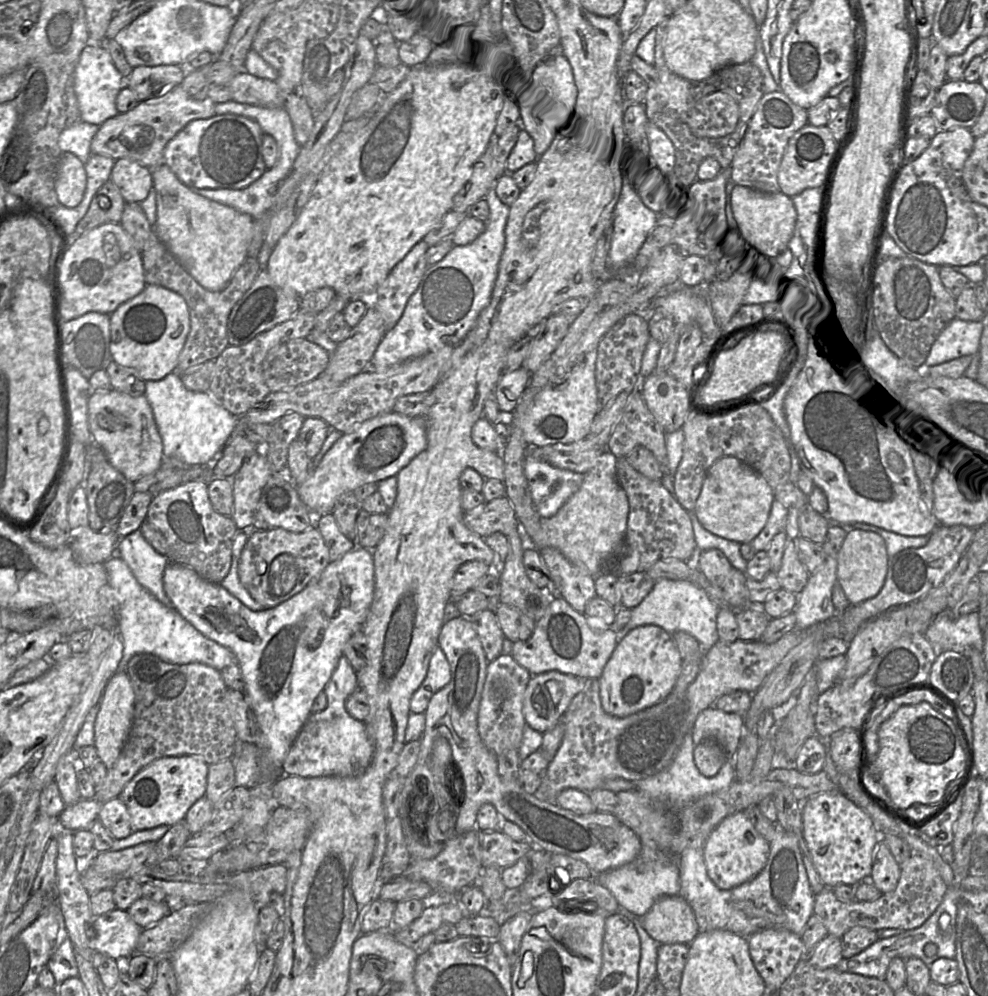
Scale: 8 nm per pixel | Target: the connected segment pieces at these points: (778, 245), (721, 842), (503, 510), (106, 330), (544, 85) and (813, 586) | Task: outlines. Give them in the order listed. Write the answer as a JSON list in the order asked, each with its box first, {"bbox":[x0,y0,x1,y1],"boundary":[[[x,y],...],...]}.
[{"bbox":[732,185,797,261],"boundary":[[[736,185],[732,191],[734,218],[744,246],[755,257],[779,261],[788,249],[797,220],[792,197],[784,193],[765,193],[746,186]]]},{"bbox":[704,811,770,890],"boundary":[[[744,811],[726,816],[710,833],[704,847],[709,878],[722,890],[729,890],[756,877],[764,868],[770,843],[756,830]]]},{"bbox":[463,495,521,538],"boundary":[[[506,495],[464,511],[463,521],[465,525],[485,538],[494,532],[504,535],[521,528],[514,508]]]},{"bbox":[63,312,111,379],"boundary":[[[87,312],[63,321],[63,355],[66,366],[76,368],[84,378],[90,379],[94,372],[106,370],[111,363],[110,315]]]},{"bbox":[519,55,575,157],"boundary":[[[563,55],[548,57],[532,72],[522,99],[519,123],[532,137],[534,150],[540,157],[549,147],[560,122],[575,101],[575,83],[568,60]]]},{"bbox":[794,556,837,629],"boundary":[[[837,556],[827,557],[825,562],[810,573],[808,582],[797,595],[794,609],[796,629],[807,629],[836,613],[832,590],[837,581]]]}]

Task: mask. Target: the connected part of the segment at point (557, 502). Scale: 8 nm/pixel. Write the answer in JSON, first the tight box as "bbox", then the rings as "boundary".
{"bbox":[524,455,584,518],"boundary":[[[527,455],[524,461],[534,506],[543,518],[554,516],[563,504],[580,488],[584,474],[560,469]]]}

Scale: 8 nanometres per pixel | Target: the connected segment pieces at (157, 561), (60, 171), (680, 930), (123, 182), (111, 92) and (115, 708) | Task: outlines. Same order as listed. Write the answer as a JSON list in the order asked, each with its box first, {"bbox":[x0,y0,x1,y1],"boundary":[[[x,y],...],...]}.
[{"bbox":[116,529,174,608],"boundary":[[[140,529],[120,538],[116,554],[125,561],[144,589],[165,606],[174,608],[163,585],[163,574],[169,560],[147,542]]]},{"bbox":[55,152,87,208],"boundary":[[[62,152],[55,177],[55,191],[60,205],[74,208],[82,201],[87,184],[84,164],[71,152]]]},{"bbox":[640,894,699,945],"boundary":[[[679,894],[659,898],[640,922],[658,944],[689,945],[699,933],[690,905]]]},{"bbox":[110,158,153,203],"boundary":[[[126,158],[115,160],[110,179],[127,203],[141,203],[153,186],[152,169]]]},{"bbox":[73,45,126,127],"boundary":[[[87,45],[79,57],[73,74],[73,86],[76,94],[81,121],[100,127],[107,119],[116,116],[116,98],[126,86],[126,78],[116,68],[109,51],[104,46]]]},{"bbox":[94,670,135,769],"boundary":[[[118,670],[109,680],[98,704],[99,711],[95,721],[94,746],[98,757],[107,769],[113,767],[119,758],[130,734],[134,720],[135,694],[127,671]]]}]

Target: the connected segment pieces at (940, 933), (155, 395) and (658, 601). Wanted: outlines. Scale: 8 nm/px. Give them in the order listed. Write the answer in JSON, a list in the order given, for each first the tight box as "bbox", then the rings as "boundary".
[{"bbox":[836,888,958,979],"boundary":[[[948,888],[944,898],[935,912],[919,928],[904,931],[899,935],[878,939],[859,954],[843,958],[836,968],[841,972],[858,974],[866,977],[885,979],[890,962],[894,958],[906,960],[919,958],[928,967],[940,958],[955,959],[956,956],[956,919],[958,912],[958,898],[952,888]]]},{"bbox":[144,371,238,467],"boundary":[[[176,371],[158,381],[145,381],[144,396],[162,439],[164,458],[177,459],[187,467],[211,466],[237,425],[238,416],[215,402],[210,393],[188,390]]]},{"bbox":[617,578,719,650],"boundary":[[[661,578],[656,580],[653,589],[636,607],[632,608],[631,618],[625,627],[617,632],[619,640],[632,629],[647,624],[660,626],[668,633],[684,631],[694,636],[702,649],[709,650],[719,641],[717,632],[718,607],[706,592],[687,580]]]}]

